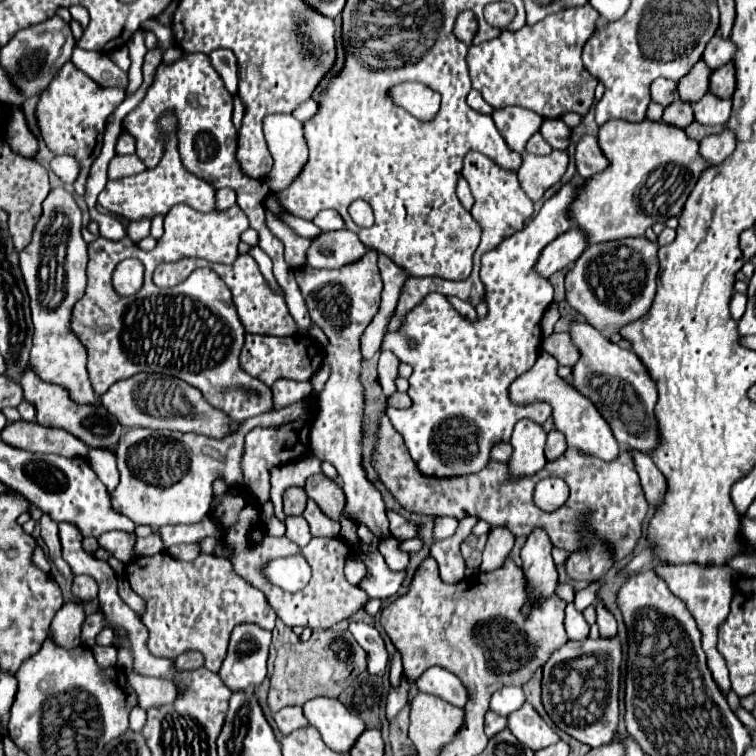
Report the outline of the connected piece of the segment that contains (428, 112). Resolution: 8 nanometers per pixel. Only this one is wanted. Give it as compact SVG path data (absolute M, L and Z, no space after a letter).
M398 83L388 89L388 97L416 119L432 119L440 107L440 95L420 83Z

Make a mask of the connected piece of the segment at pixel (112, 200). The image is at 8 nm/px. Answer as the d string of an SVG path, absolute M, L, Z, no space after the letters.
M167 112L158 120L158 125L162 128L162 135L165 139L164 155L160 159L160 163L150 169L144 171L140 175L134 177L124 177L118 181L108 181L104 191L98 195L98 203L118 215L124 217L128 221L138 221L138 219L152 219L156 215L166 215L168 209L172 205L178 203L186 203L190 207L194 207L197 211L207 213L216 209L214 204L214 187L206 183L204 180L192 175L188 172L182 163L180 163L180 155L178 152L176 127L177 119L172 112Z

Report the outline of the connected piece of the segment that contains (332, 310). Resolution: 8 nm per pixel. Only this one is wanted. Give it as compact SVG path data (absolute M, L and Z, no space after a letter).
M368 251L360 261L350 263L342 269L314 269L304 266L304 269L296 269L296 281L302 289L312 321L328 337L324 363L328 363L330 367L330 379L324 391L318 395L318 411L310 429L310 455L320 461L328 461L338 469L342 489L346 493L344 517L348 517L348 521L352 521L356 527L364 525L378 537L386 537L388 517L382 495L366 479L366 473L360 465L360 419L364 411L364 389L358 381L362 361L360 335L380 307L382 279L376 265L376 253Z

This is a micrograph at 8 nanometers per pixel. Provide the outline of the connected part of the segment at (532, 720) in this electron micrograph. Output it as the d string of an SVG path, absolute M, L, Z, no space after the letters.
M524 703L520 709L516 709L516 713L510 713L508 727L518 737L518 741L532 751L544 749L560 741L560 737L542 721L542 717L534 711L530 703Z

